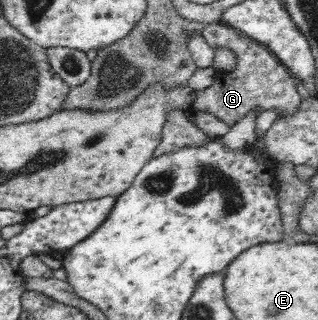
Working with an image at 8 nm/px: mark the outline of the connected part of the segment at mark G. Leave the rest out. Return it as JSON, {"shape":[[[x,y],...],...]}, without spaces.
{"shape":[[[223,22],[207,24],[201,35],[212,49],[224,48],[231,52],[235,62],[230,71],[219,73],[209,88],[195,91],[195,98],[187,110],[213,115],[229,129],[250,115],[258,117],[268,110],[275,111],[277,118],[283,117],[283,119],[298,114],[302,98],[297,92],[295,77],[269,47],[257,43],[243,32]]]}

